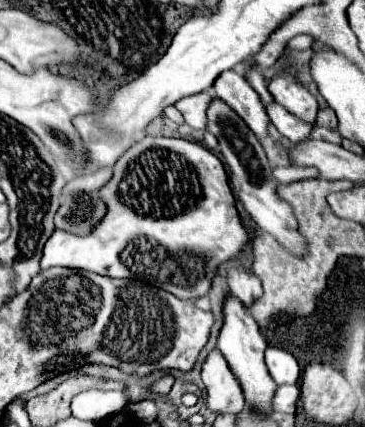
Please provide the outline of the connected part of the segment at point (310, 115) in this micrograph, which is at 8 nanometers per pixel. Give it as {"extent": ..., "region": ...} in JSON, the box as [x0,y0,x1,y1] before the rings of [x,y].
{"extent":[268,70,318,124],"region":[[[288,70],[280,72],[270,84],[268,84],[268,92],[272,94],[272,98],[284,106],[290,114],[294,114],[298,120],[306,122],[306,124],[314,124],[316,122],[316,112],[318,112],[318,102],[314,96],[310,96],[310,92],[306,88],[302,88],[298,84],[298,80],[294,80],[290,76]]]}

